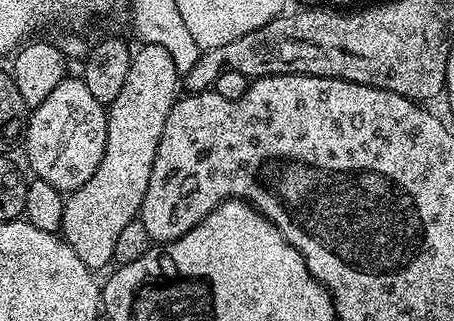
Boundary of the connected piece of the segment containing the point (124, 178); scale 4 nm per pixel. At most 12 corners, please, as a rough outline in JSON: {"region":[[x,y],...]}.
{"region":[[141,44],[60,233],[93,271],[137,220],[182,81]]}

